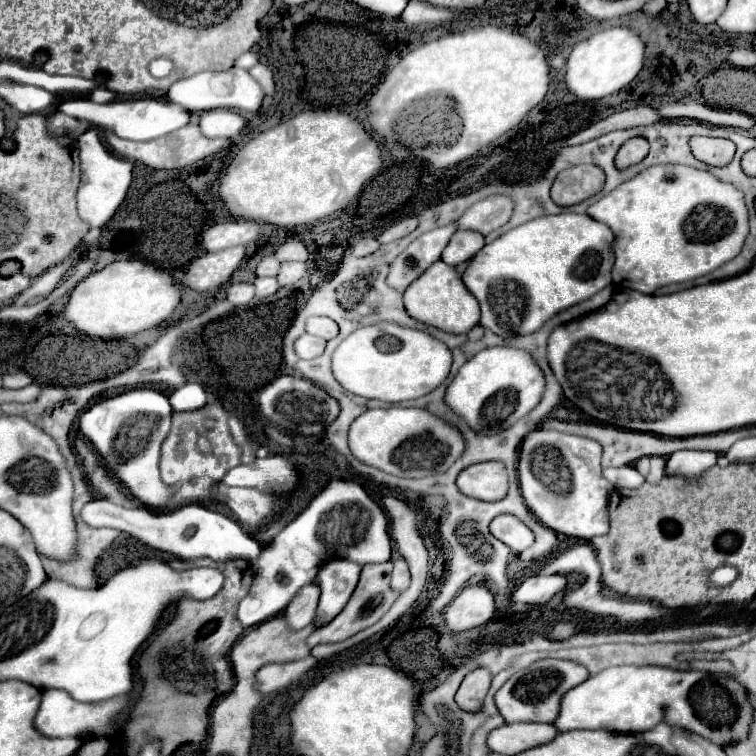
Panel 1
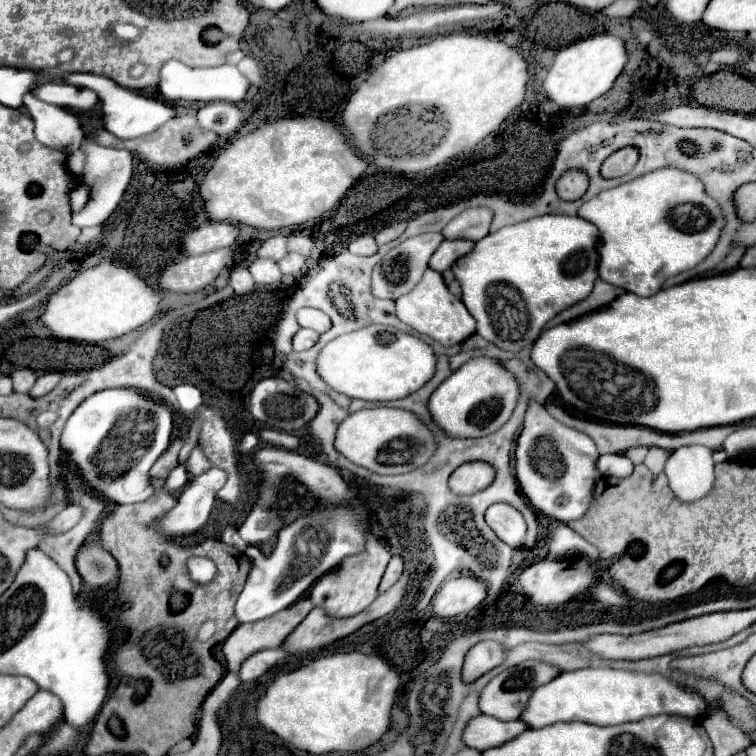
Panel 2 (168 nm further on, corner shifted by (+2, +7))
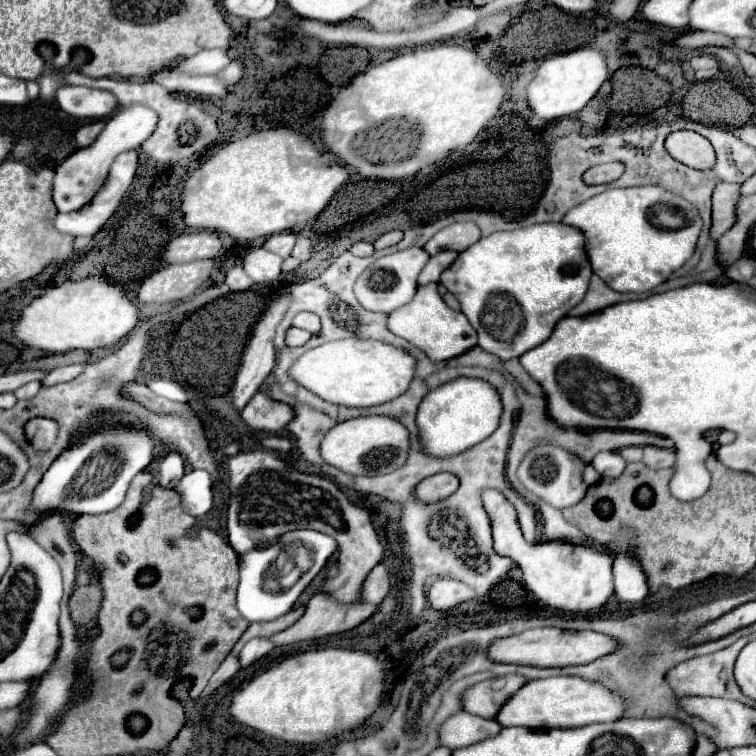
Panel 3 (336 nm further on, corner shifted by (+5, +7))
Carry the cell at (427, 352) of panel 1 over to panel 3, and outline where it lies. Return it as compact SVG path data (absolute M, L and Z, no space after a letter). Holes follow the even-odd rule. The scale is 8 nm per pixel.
M351 336L349 340L337 340L321 344L307 350L291 368L291 376L315 392L327 402L343 406L377 406L389 402L407 392L411 380L415 378L417 360L403 348L381 342L381 340L361 340Z

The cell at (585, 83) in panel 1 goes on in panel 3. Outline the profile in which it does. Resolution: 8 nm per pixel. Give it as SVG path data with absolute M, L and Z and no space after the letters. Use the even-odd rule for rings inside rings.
M581 46L573 52L547 56L541 62L541 66L537 68L537 74L535 74L533 82L529 84L529 90L527 90L529 106L543 120L557 120L557 118L563 118L563 116L577 114L599 92L601 84L607 78L609 78L607 54L603 50Z

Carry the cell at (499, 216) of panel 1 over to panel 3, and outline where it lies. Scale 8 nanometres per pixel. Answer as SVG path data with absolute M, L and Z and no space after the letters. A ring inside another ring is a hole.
M455 222L445 226L443 230L439 230L427 244L425 250L433 256L437 252L443 250L457 250L463 252L467 250L471 244L475 244L481 238L481 230L475 222Z

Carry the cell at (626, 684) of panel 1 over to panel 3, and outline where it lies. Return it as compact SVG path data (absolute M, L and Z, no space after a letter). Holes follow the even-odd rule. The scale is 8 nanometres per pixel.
M553 676L527 682L497 714L501 726L525 728L577 728L593 722L613 722L623 718L627 704L623 696L611 692L601 682L589 682L579 676Z

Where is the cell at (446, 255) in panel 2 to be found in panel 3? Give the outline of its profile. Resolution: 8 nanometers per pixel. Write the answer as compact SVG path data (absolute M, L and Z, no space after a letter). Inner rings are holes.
M439 252L437 256L431 256L423 272L419 274L419 286L429 284L429 282L439 282L441 272L449 268L449 264L453 264L455 258L457 258L457 252Z

